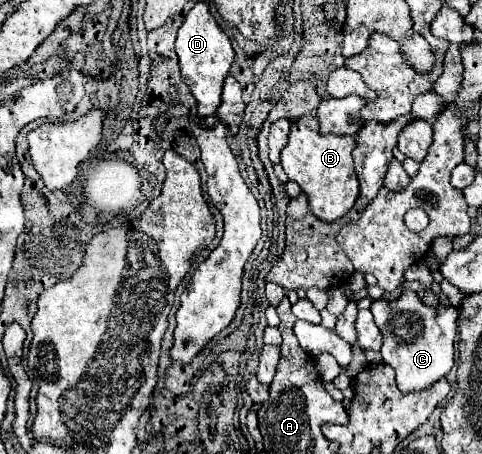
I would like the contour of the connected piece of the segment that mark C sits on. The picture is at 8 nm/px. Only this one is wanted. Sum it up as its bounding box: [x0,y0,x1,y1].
[371,290,457,392]

